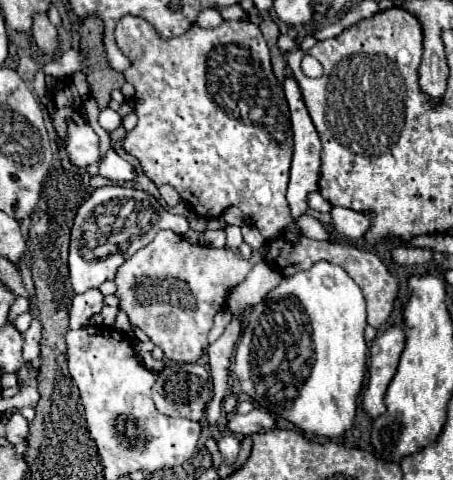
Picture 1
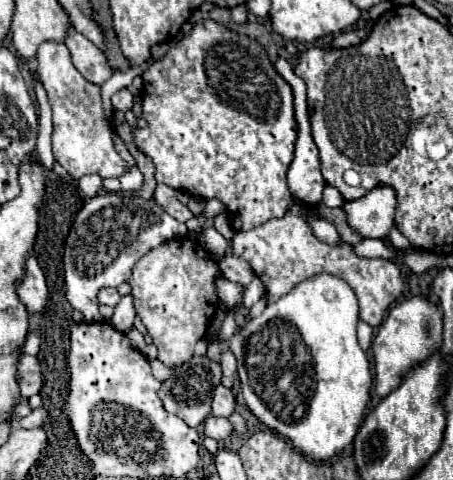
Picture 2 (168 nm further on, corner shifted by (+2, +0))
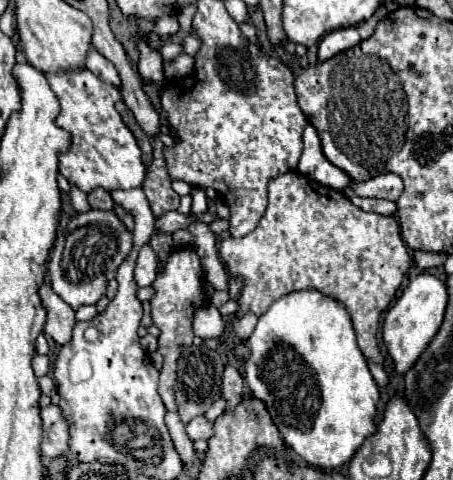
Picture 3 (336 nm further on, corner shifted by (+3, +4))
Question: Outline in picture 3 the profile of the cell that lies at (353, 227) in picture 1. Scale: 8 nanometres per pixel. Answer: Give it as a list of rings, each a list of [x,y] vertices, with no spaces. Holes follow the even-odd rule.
[[[388,172],[374,176],[366,182],[350,182],[350,188],[354,190],[356,196],[366,196],[366,198],[386,198],[386,200],[398,200],[400,188],[404,188],[400,176]]]

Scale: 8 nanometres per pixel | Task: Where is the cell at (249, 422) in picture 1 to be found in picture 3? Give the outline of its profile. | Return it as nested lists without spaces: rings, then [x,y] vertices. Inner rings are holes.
[[[198,416],[186,424],[186,432],[190,440],[208,440],[208,436],[212,436],[212,422],[208,422],[204,416]]]

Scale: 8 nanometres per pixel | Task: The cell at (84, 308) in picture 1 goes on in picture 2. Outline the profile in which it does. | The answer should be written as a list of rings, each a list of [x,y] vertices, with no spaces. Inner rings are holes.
[[[103,288],[101,292],[99,292],[99,296],[97,296],[97,300],[99,300],[99,304],[107,304],[107,306],[115,306],[117,302],[119,302],[119,294],[117,294],[117,290],[115,288]]]

